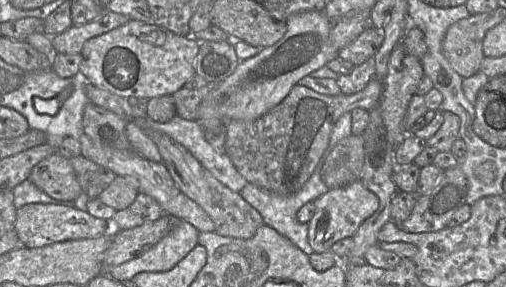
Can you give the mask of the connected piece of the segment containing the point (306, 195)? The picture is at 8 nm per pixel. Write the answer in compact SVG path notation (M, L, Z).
M322 159L317 165L314 173L311 175L302 189L297 193L288 196L282 196L251 183L247 183L247 185L240 192L242 198L259 212L265 225L273 228L278 233L286 237L307 255L314 253L314 250L308 242L308 224L300 223L298 221L297 212L306 203L312 201L314 202L317 198L329 191L329 188L321 178L321 168L323 161L324 159Z

